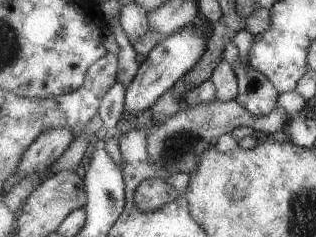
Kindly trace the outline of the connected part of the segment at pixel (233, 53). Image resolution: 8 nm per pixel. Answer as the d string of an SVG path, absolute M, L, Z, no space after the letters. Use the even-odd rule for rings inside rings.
M233 41L226 45L224 61L234 69L238 81L239 94L235 99L255 116L270 115L278 105L279 89L268 79L265 73L254 69L250 64L238 64L238 50Z

